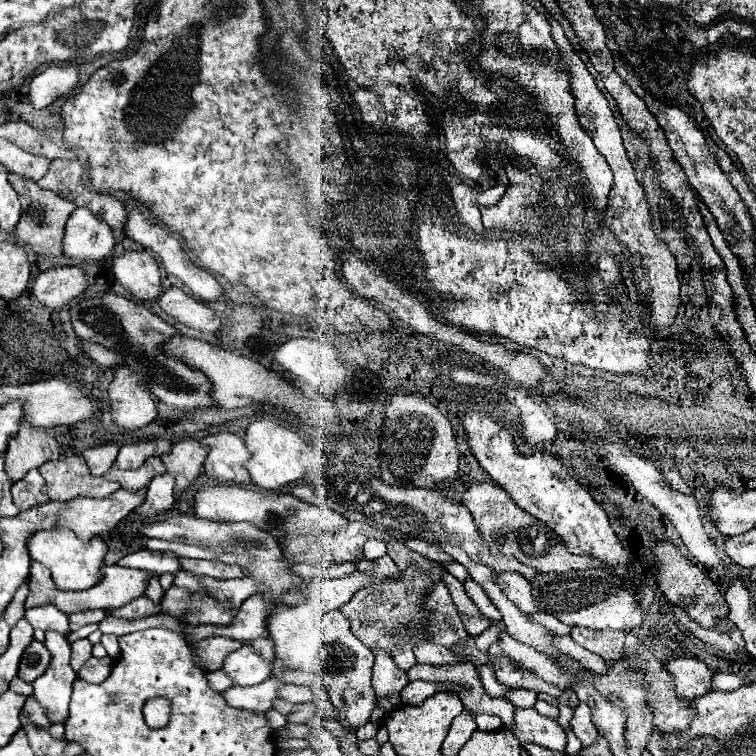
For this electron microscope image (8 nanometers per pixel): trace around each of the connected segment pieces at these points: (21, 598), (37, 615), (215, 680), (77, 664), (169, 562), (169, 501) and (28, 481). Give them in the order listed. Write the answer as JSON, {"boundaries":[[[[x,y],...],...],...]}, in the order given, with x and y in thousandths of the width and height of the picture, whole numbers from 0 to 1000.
{"boundaries":[[[[29,771],[29,776],[24,776],[19,792],[13,795],[13,800],[8,803],[8,808],[3,813],[13,829],[19,829],[32,816],[32,795],[34,795],[34,790],[37,790],[37,774]]],[[[56,800],[48,806],[34,806],[34,819],[37,824],[45,829],[45,845],[58,851],[58,840],[61,835],[77,835],[85,843],[93,840],[93,829],[90,829],[90,813],[82,811],[74,800]]],[[[280,888],[280,890],[272,890],[272,898],[275,898],[275,903],[278,903],[278,909],[283,911],[283,914],[288,914],[288,917],[294,917],[294,914],[299,914],[302,909],[307,909],[310,903],[307,903],[307,898],[296,890],[296,888]]],[[[115,844],[104,845],[94,852],[93,878],[99,889],[103,889],[114,872],[122,868],[123,853]]],[[[185,726],[180,731],[172,731],[156,742],[161,750],[183,750],[201,755],[204,761],[214,758],[233,758],[222,753],[241,753],[238,750],[238,737],[228,729],[198,729],[198,726]]],[[[217,626],[201,634],[190,665],[183,671],[183,687],[206,687],[230,671],[230,631]]],[[[50,620],[37,623],[32,634],[16,642],[19,668],[24,668],[26,676],[34,676],[40,671],[48,671],[50,665],[61,665],[63,657],[56,652],[56,647],[58,647],[58,634],[50,626]]]]}

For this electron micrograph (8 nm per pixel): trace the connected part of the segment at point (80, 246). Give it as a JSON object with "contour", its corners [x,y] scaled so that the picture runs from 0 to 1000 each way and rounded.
{"contour":[[[114,274],[95,279],[85,300],[85,337],[101,345],[132,348],[148,337],[153,319],[140,295],[130,292]]]}

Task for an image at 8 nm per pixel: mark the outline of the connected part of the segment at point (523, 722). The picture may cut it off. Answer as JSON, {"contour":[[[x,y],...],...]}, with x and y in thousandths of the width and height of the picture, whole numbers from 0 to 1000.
{"contour":[[[683,935],[677,970],[688,983],[704,980],[709,985],[735,991],[735,993],[746,993],[746,988],[749,988],[746,964],[735,954],[717,948],[706,935],[698,935],[698,938]]]}

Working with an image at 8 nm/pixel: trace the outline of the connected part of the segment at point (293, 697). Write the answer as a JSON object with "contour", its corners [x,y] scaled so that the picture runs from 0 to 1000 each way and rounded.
{"contour":[[[376,905],[368,913],[368,921],[386,930],[407,930],[413,927],[413,914],[407,909]]]}

